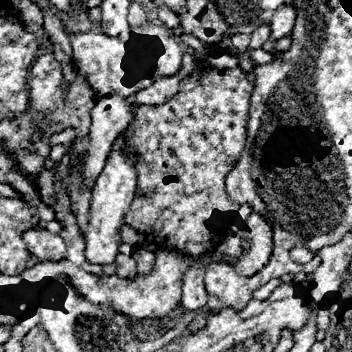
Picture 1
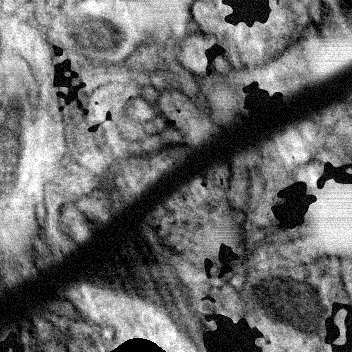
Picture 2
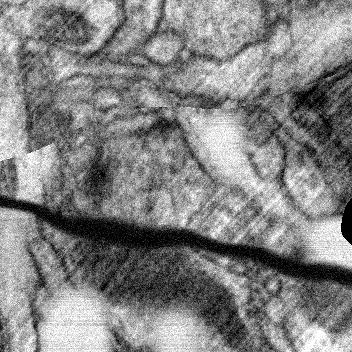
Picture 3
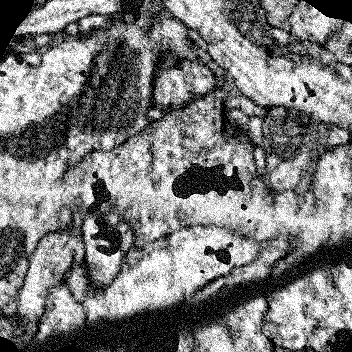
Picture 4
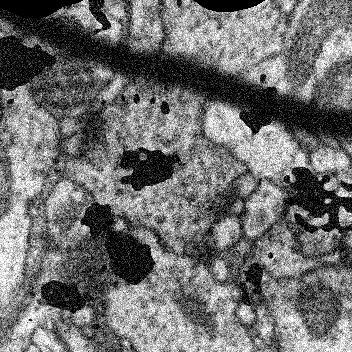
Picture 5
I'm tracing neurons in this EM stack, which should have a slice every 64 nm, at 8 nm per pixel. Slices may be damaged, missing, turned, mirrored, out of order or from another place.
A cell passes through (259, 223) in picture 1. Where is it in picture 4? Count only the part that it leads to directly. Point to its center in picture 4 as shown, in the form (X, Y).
(178, 81)

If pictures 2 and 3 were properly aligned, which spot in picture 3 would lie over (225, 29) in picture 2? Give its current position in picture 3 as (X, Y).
(195, 25)

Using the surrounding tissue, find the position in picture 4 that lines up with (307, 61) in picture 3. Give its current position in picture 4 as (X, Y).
(218, 340)

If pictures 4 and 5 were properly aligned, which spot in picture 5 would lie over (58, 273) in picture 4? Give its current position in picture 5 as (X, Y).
(306, 237)

